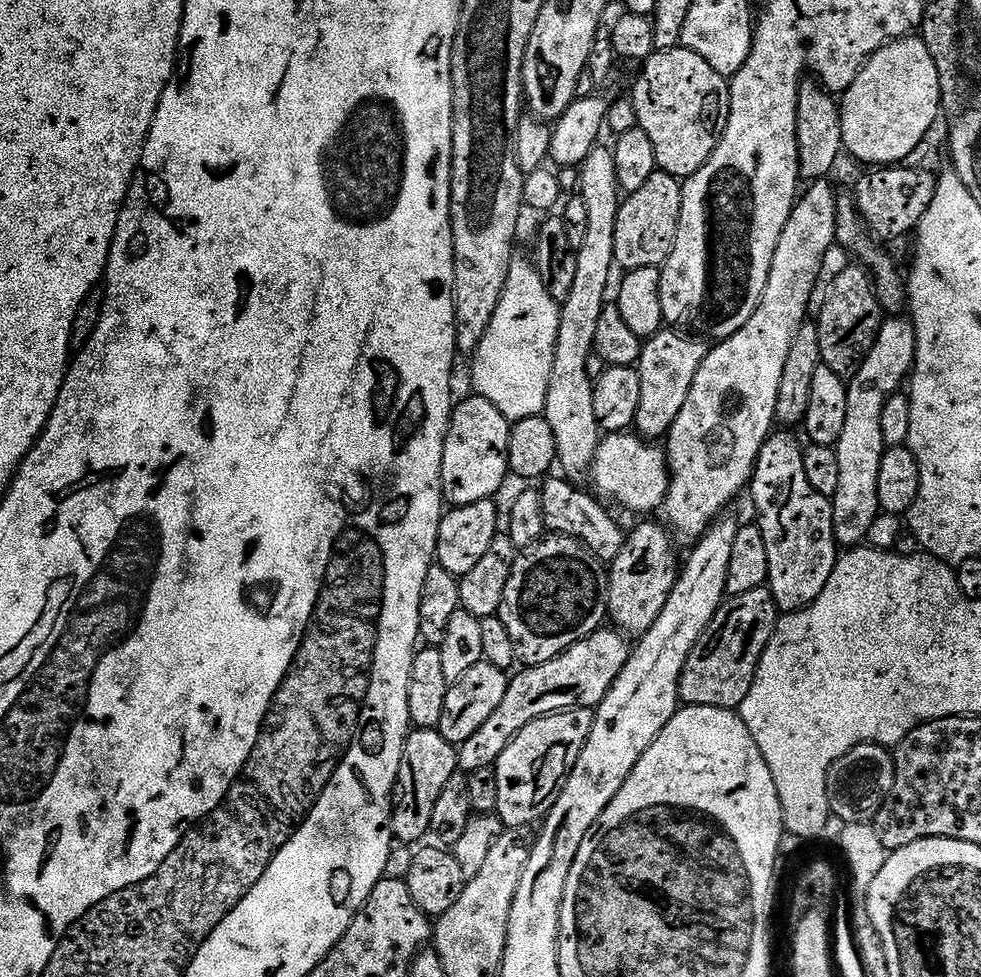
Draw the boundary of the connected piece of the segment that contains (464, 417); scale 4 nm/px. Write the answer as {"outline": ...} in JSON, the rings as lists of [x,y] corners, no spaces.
{"outline":[[[469,395],[469,400],[464,400],[455,405],[452,410],[452,421],[448,423],[448,433],[444,443],[444,457],[442,458],[442,486],[444,498],[449,505],[461,508],[470,506],[473,500],[490,500],[497,494],[496,491],[504,484],[504,479],[509,479],[508,447],[512,437],[512,424],[485,396]]]}

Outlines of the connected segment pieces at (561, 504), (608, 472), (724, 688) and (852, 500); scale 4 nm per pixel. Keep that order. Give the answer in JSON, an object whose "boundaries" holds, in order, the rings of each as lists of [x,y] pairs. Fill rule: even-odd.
{"boundaries":[[[[560,474],[549,475],[543,484],[544,488],[539,489],[539,494],[545,529],[552,534],[573,536],[581,540],[595,556],[612,562],[624,544],[626,532],[616,525],[615,518],[599,504],[601,501],[595,495],[587,496],[582,489],[576,488],[580,486]]],[[[631,431],[613,432],[601,439],[590,473],[590,480],[596,483],[595,491],[601,497],[609,496],[614,503],[632,512],[652,512],[655,508],[657,511],[668,493],[669,479],[665,449]]],[[[771,587],[752,588],[749,592],[740,592],[737,596],[729,595],[714,614],[700,640],[693,646],[685,668],[681,672],[679,699],[685,705],[714,706],[715,708],[739,709],[739,704],[750,697],[750,686],[756,677],[762,654],[776,629],[778,609]]],[[[892,316],[885,319],[876,333],[876,344],[865,358],[864,364],[851,377],[848,384],[848,405],[846,406],[846,426],[842,426],[842,438],[834,449],[838,462],[838,488],[836,495],[831,497],[832,517],[834,518],[834,534],[837,545],[860,546],[867,541],[867,532],[874,520],[882,512],[878,498],[879,467],[882,466],[886,451],[884,444],[884,403],[888,396],[896,392],[900,383],[905,383],[916,363],[916,330],[911,319],[904,316]]]]}

